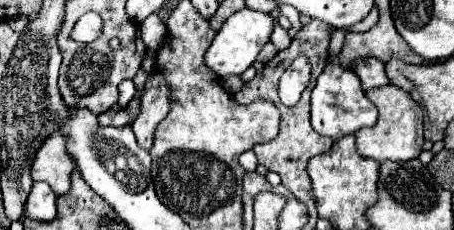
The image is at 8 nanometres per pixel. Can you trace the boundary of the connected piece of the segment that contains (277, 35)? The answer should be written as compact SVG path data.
M276 23L274 25L274 33L270 35L270 41L282 51L282 49L286 49L288 45L290 45L290 37L288 37L288 33L286 33L286 29L280 25L280 23Z

